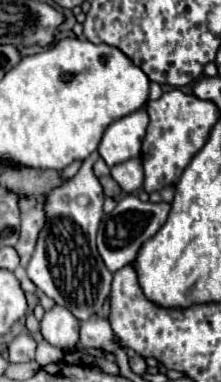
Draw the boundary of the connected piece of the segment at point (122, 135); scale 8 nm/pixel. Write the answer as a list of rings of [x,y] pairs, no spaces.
[[[144,108],[110,124],[98,146],[98,152],[104,158],[104,162],[108,166],[114,166],[140,156],[146,128],[148,128],[148,116]]]

